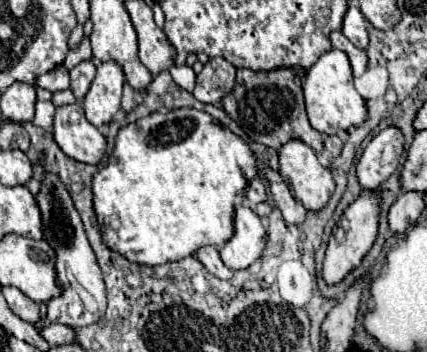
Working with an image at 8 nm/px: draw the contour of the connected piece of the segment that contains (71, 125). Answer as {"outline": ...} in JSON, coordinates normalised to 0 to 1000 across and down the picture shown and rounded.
{"outline":[[[187,295],[131,307],[126,398],[155,443],[201,466],[230,466],[248,426],[244,386],[201,341]]]}

